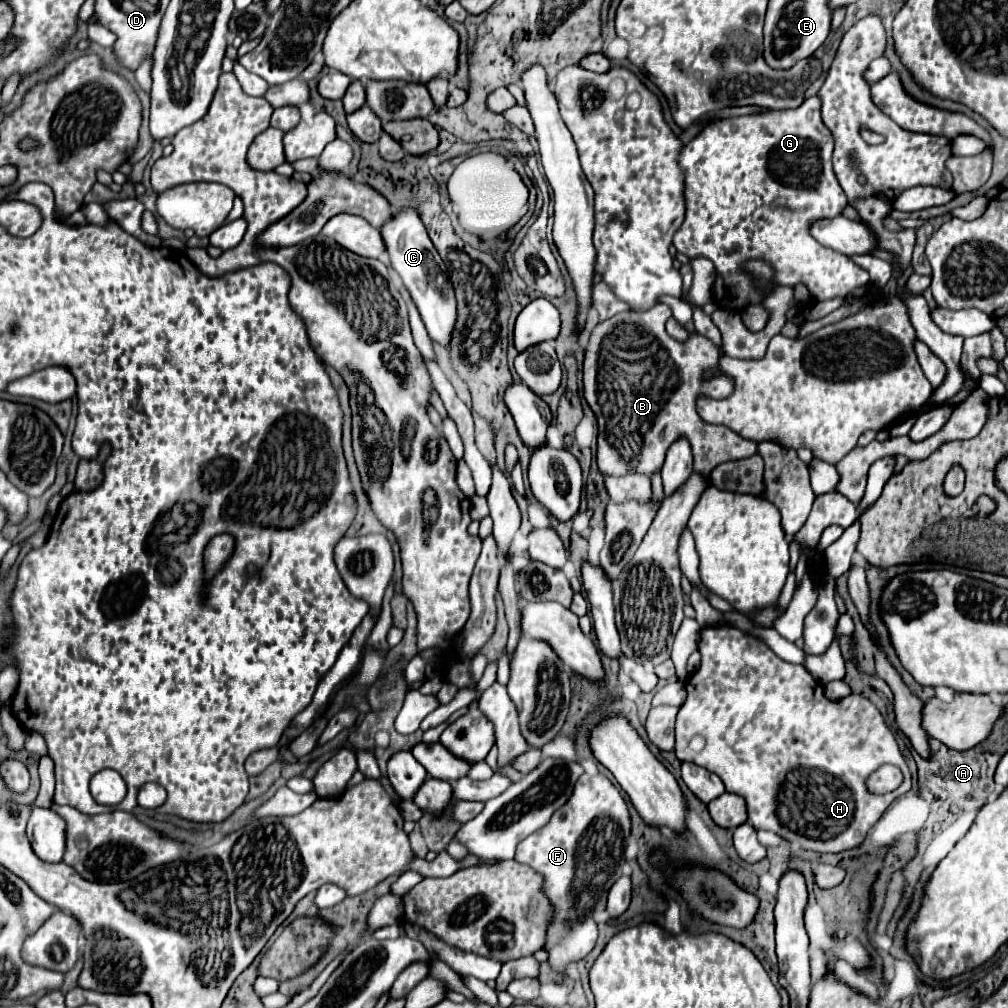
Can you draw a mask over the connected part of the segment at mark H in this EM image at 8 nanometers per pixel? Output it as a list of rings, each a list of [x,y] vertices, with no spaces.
[[[721,624],[721,626],[709,626],[701,630],[701,642],[699,642],[699,652],[701,652],[701,666],[695,674],[689,676],[687,680],[687,698],[685,702],[679,706],[679,714],[677,714],[677,722],[675,722],[675,754],[681,762],[691,762],[697,764],[713,774],[717,774],[725,788],[733,794],[739,794],[745,798],[747,802],[747,820],[753,824],[753,828],[757,830],[771,830],[775,834],[779,834],[781,838],[805,848],[805,850],[813,850],[813,852],[841,852],[841,850],[849,850],[855,848],[863,842],[865,834],[869,832],[869,828],[881,818],[881,814],[887,810],[887,806],[895,800],[897,794],[889,792],[889,794],[873,794],[867,788],[867,778],[881,768],[883,764],[893,764],[899,766],[901,772],[905,774],[905,792],[911,788],[911,774],[907,770],[907,764],[899,752],[895,734],[889,730],[889,726],[885,724],[881,712],[863,696],[859,694],[849,694],[841,700],[829,700],[823,694],[823,686],[821,682],[817,682],[801,664],[791,664],[781,660],[765,642],[761,642],[759,638],[753,638],[733,626]]]

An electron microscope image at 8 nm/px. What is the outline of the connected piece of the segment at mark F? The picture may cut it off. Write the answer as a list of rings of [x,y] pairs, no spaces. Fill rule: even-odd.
[[[583,774],[569,802],[565,802],[541,830],[529,834],[517,846],[515,860],[529,864],[541,874],[541,892],[553,906],[543,948],[549,954],[547,962],[553,972],[565,976],[569,964],[577,964],[583,958],[581,950],[595,946],[597,922],[593,920],[593,908],[597,902],[607,902],[609,888],[623,874],[625,838],[629,830],[629,812],[619,790],[603,774]]]

